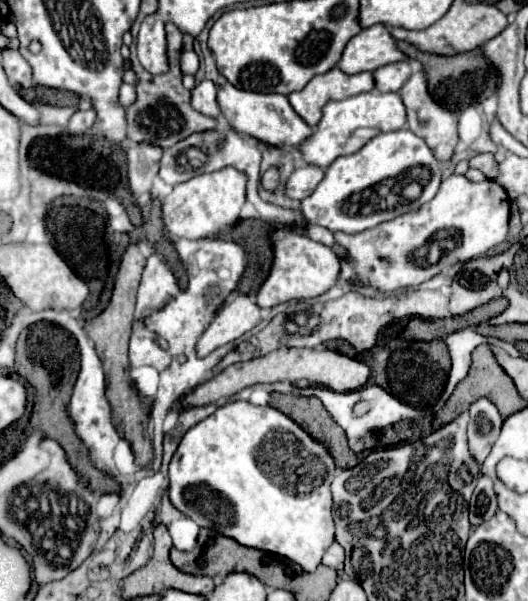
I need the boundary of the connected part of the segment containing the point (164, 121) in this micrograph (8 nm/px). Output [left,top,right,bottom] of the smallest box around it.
[127,22,217,148]

